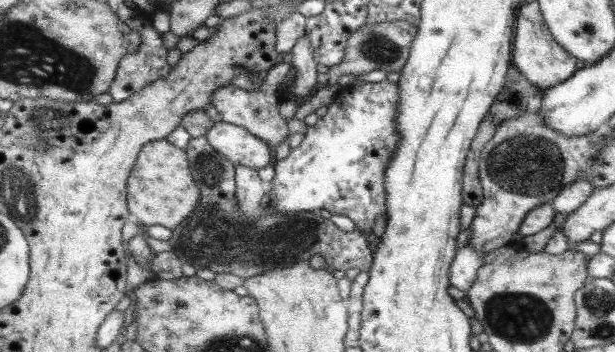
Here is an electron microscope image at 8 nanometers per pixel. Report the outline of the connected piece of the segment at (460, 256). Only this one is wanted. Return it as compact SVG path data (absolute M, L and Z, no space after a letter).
M468 243L461 246L461 248L457 248L447 270L449 285L465 293L474 282L475 272L483 256L486 256L485 251L477 253L470 248Z

